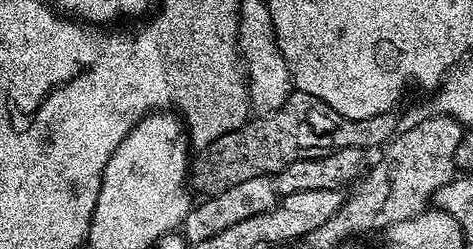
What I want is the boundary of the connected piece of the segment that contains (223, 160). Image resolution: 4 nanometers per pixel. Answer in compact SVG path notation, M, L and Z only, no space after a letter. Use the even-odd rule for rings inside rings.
M291 92L289 99L274 113L255 116L238 130L201 146L190 166L189 188L195 194L215 197L248 179L273 178L284 171L288 163L300 159L316 159L344 147L369 151L377 145L385 146L399 132L398 116L392 112L372 115L372 119L348 119L312 95Z

